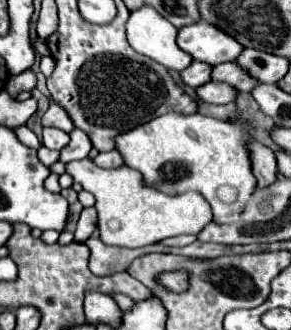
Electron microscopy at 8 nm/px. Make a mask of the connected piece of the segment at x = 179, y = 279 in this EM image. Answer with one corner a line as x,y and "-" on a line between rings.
161,273
159,275
159,283
165,289
171,289
173,293
183,293
183,289
187,289
187,273

